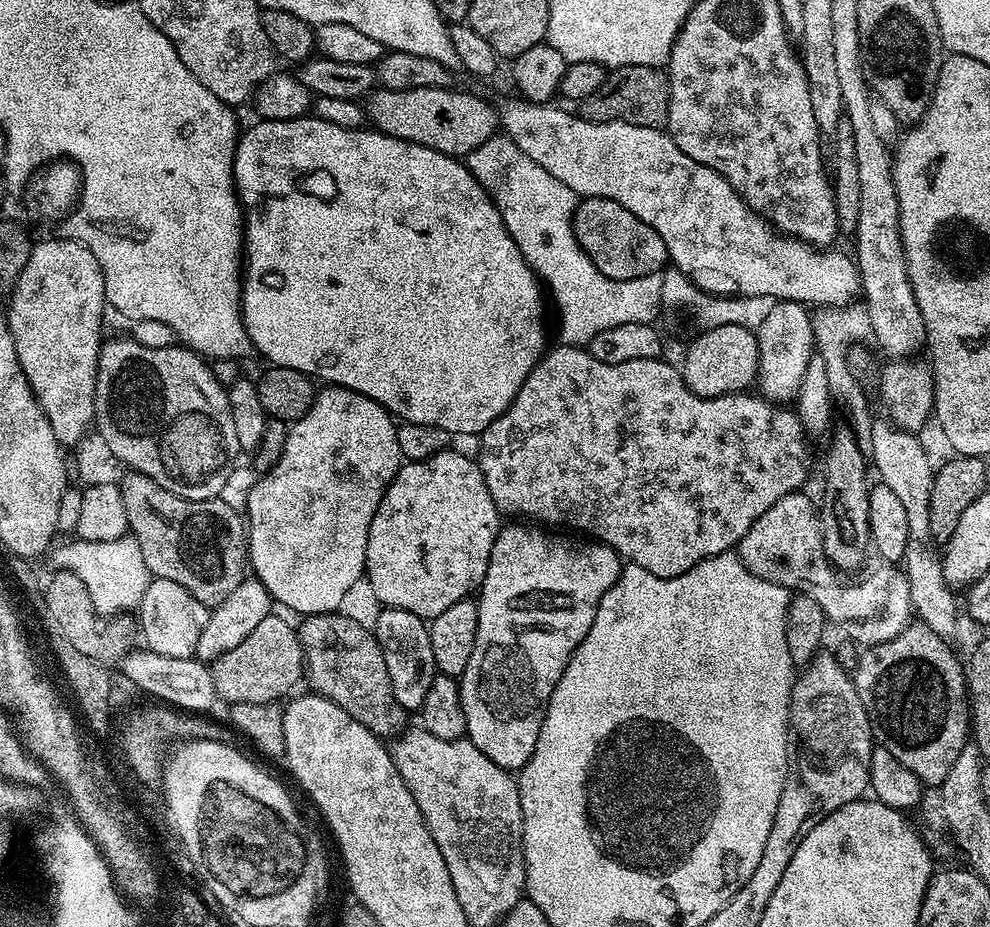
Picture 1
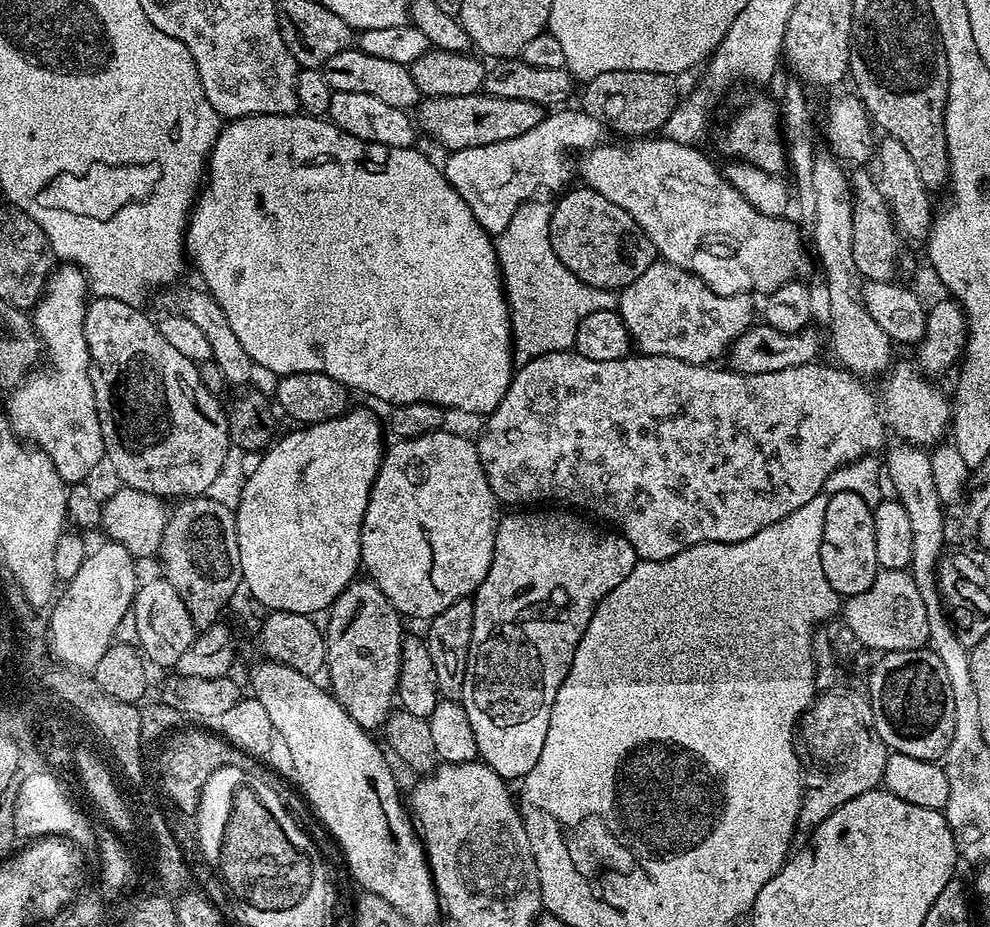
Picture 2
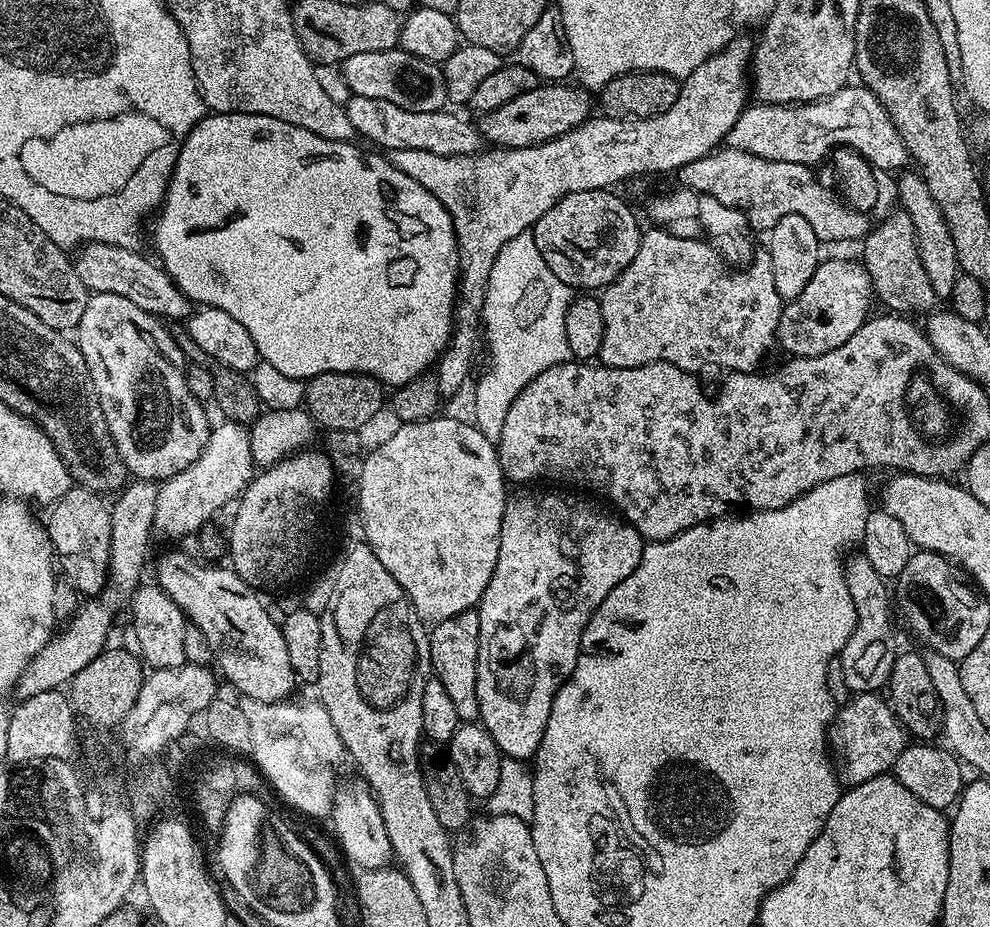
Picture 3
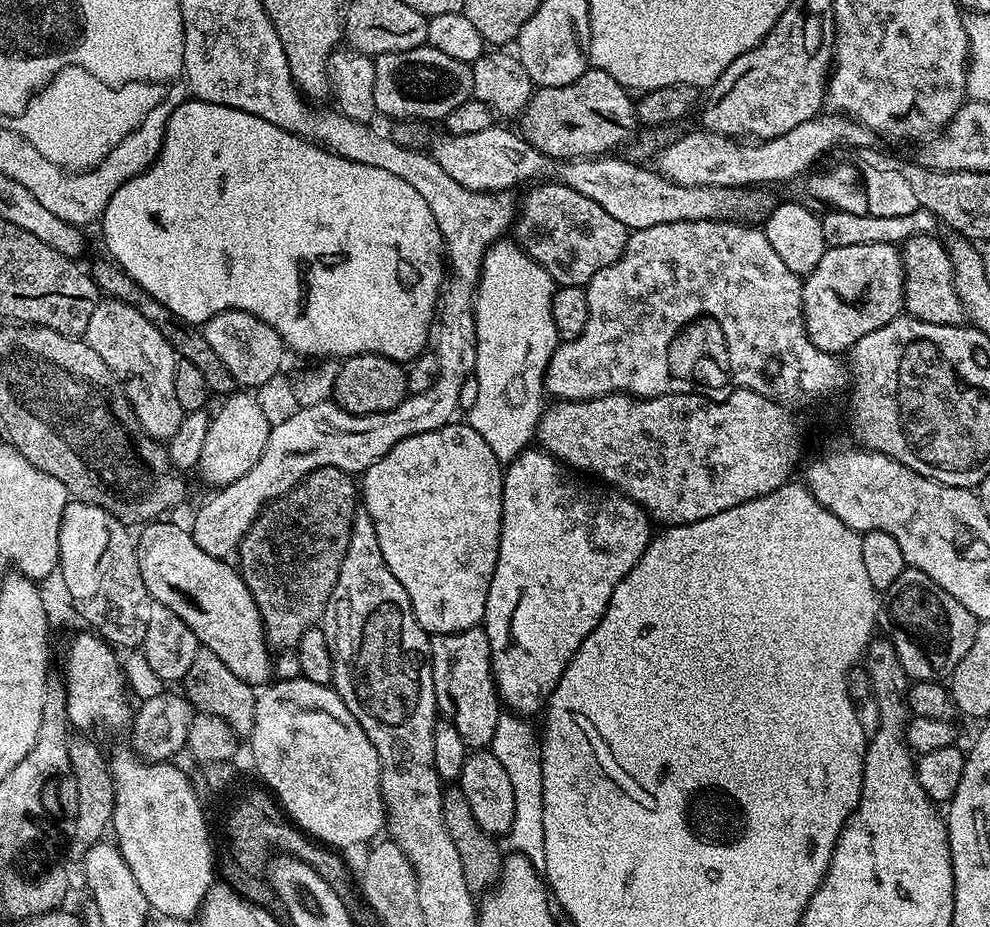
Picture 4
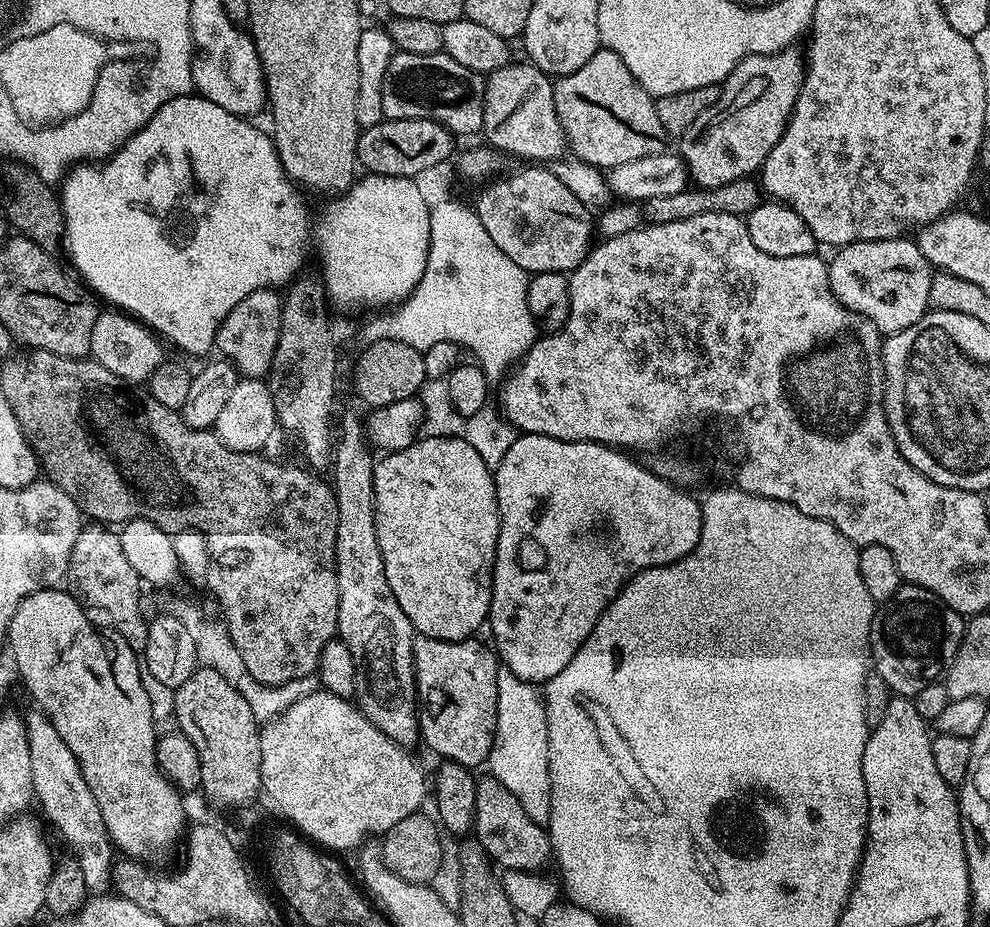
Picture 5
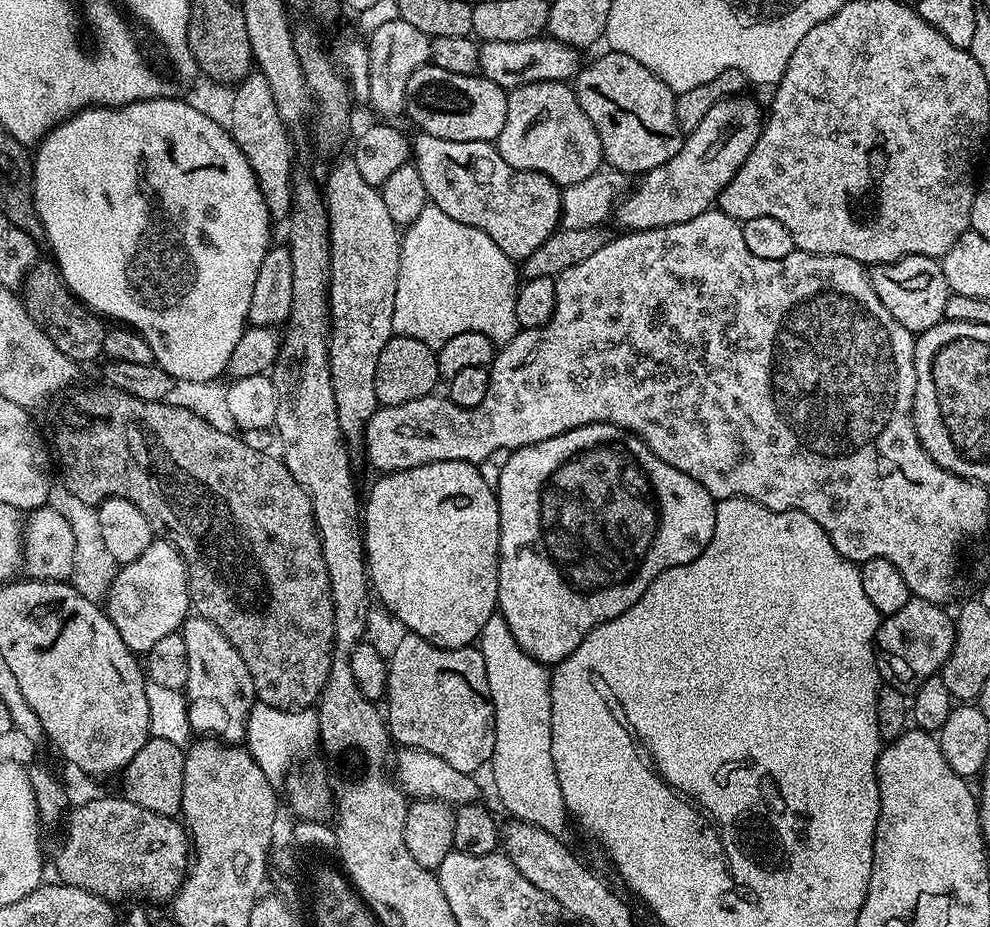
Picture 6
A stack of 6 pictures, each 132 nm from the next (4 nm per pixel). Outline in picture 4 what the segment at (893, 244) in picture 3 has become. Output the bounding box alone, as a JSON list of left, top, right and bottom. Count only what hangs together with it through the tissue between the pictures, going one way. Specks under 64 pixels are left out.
[900,235,966,326]

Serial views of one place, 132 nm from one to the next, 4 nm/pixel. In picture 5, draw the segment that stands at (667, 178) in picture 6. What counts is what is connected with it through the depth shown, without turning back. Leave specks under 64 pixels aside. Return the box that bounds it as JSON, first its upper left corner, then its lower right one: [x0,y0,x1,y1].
[678,46,806,188]

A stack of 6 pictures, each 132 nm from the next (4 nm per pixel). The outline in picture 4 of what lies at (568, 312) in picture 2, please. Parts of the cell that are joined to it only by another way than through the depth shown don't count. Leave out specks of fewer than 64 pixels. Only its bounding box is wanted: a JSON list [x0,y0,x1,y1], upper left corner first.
[466,238,558,462]

